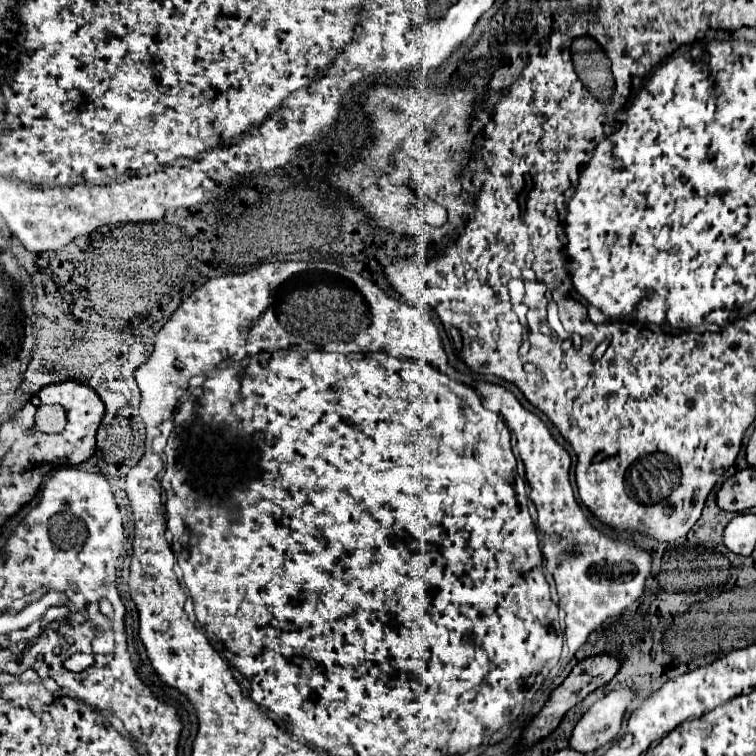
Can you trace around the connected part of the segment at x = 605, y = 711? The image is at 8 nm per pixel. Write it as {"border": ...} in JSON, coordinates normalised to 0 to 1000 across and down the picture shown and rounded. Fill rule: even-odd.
{"border":[[[821,909],[784,930],[761,959],[753,975],[753,988],[774,999],[798,988],[800,983],[808,983],[821,964],[824,943],[837,919],[840,917],[835,909]]]}

